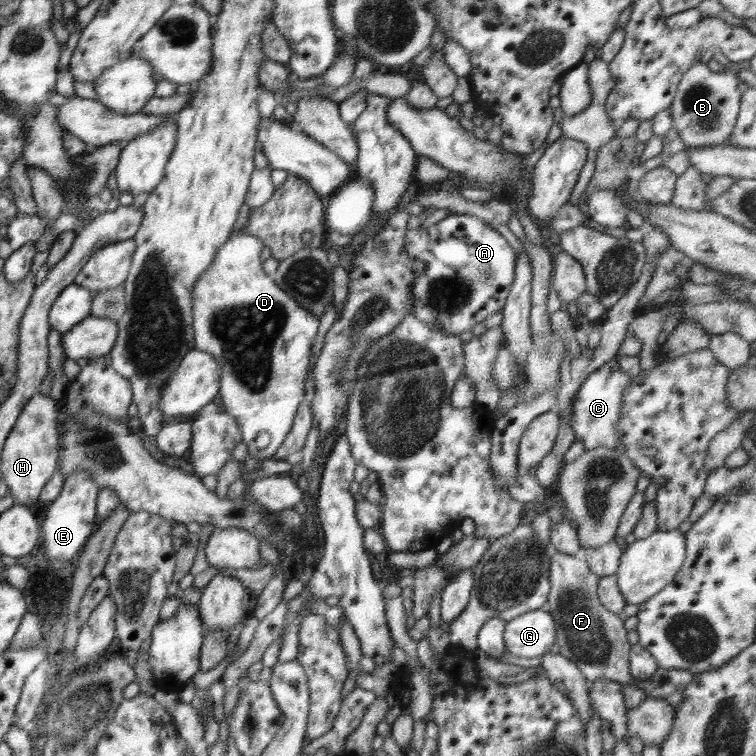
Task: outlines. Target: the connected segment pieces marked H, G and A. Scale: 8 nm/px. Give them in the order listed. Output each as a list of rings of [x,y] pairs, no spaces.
[[[40,393],[32,396],[6,438],[1,454],[1,480],[6,482],[16,504],[28,506],[38,501],[46,482],[60,468],[58,427],[61,414],[56,401]]]
[[[543,607],[508,621],[503,638],[510,654],[534,658],[551,652],[556,635],[554,617]]]
[[[448,214],[426,230],[409,232],[405,248],[410,260],[418,260],[424,265],[422,272],[414,277],[412,283],[413,315],[430,328],[459,337],[504,308],[510,286],[514,282],[516,252],[497,230],[480,218],[470,214]]]

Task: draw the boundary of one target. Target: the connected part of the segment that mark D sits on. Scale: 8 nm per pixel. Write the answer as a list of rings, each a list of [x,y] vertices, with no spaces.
[[[246,232],[233,234],[218,248],[208,269],[192,287],[195,349],[210,352],[218,360],[223,408],[238,422],[242,441],[250,452],[250,462],[274,457],[289,434],[297,409],[305,401],[308,366],[320,325],[316,314],[302,308],[262,271],[260,253],[264,247],[257,236]]]

